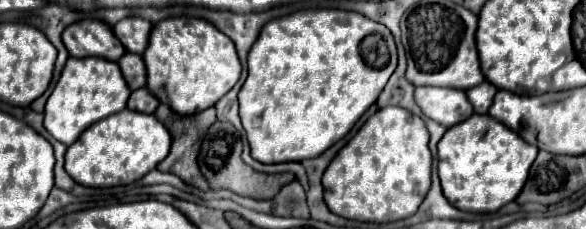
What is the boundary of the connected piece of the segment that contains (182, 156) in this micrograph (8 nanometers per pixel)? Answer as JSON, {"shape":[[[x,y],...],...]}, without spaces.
{"shape":[[[161,106],[157,110],[157,116],[163,118],[163,124],[167,126],[167,130],[171,132],[171,138],[173,138],[173,144],[171,144],[171,152],[169,156],[165,158],[165,162],[161,162],[157,168],[161,172],[171,172],[171,174],[177,174],[183,182],[187,182],[189,186],[195,186],[199,190],[209,190],[209,184],[207,180],[201,176],[199,172],[199,166],[197,166],[197,150],[201,148],[201,138],[205,136],[205,132],[209,130],[209,126],[215,122],[215,108],[209,108],[205,112],[199,112],[191,118],[183,118],[175,112],[171,112],[167,106]]]}

